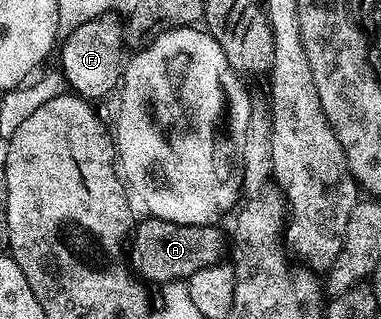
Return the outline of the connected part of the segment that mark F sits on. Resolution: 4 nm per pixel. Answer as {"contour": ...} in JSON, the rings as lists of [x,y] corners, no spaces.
{"contour":[[[102,16],[95,20],[89,20],[86,24],[81,24],[79,28],[75,28],[73,33],[64,37],[59,48],[59,54],[61,50],[61,67],[59,68],[66,85],[78,97],[86,100],[98,100],[97,98],[107,95],[112,89],[114,91],[120,85],[123,76],[124,33],[122,25],[119,22],[116,23],[112,18],[111,16]]]}

